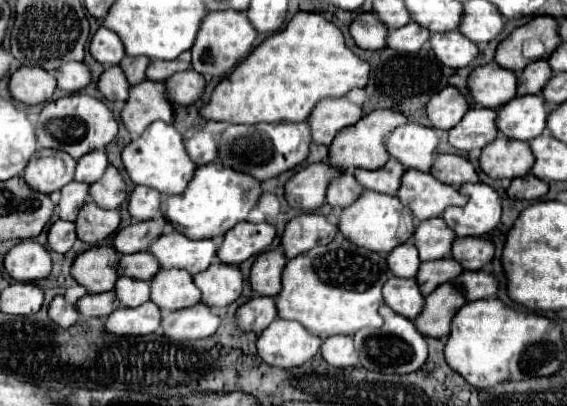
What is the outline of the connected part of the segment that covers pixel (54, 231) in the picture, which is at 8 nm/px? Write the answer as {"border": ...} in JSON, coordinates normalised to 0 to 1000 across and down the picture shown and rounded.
{"border":[[[95,544],[85,569],[85,594],[92,618],[99,623],[120,623],[134,594],[134,549],[127,544]]]}

